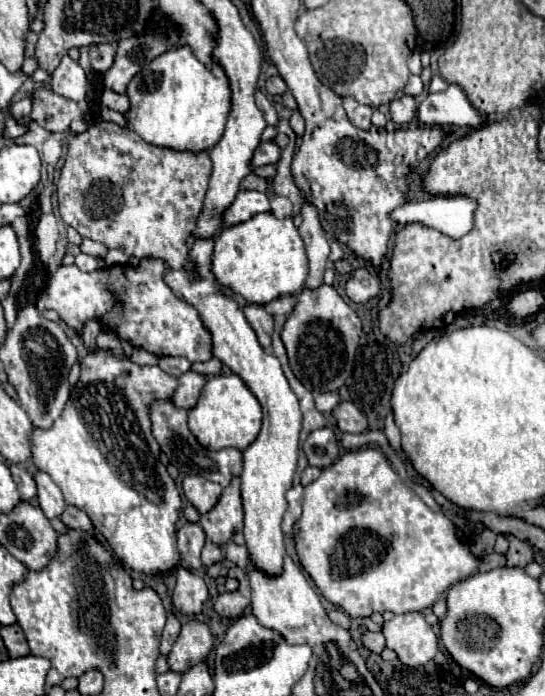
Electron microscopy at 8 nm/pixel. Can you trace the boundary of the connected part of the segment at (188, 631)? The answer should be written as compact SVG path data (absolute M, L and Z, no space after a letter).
M189 620L187 624L183 624L179 638L175 640L167 660L173 672L185 674L189 668L203 662L211 650L213 650L213 634L209 624Z

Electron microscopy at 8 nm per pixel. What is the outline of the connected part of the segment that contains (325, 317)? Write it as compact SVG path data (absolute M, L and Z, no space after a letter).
M321 284L317 288L301 288L297 304L281 330L281 340L287 348L289 366L293 374L301 380L301 384L313 394L333 392L343 386L353 368L359 336L359 316L329 284Z

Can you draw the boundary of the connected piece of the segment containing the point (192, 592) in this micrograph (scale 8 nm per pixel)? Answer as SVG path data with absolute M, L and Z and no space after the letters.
M177 566L177 586L173 590L173 606L183 614L199 614L207 600L207 586L201 576Z

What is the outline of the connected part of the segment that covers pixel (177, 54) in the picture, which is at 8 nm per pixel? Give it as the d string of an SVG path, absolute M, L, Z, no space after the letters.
M177 46L157 56L131 78L127 96L131 102L123 114L127 128L149 144L179 152L209 152L221 140L231 108L231 90L223 68L215 62L209 70L195 58L189 46Z

